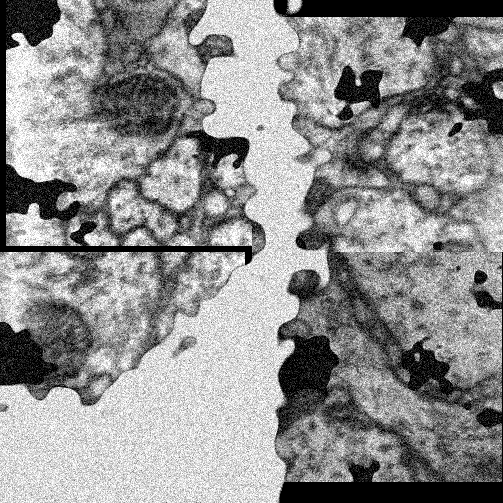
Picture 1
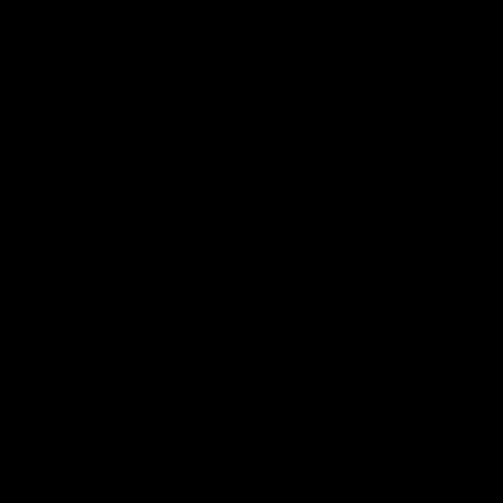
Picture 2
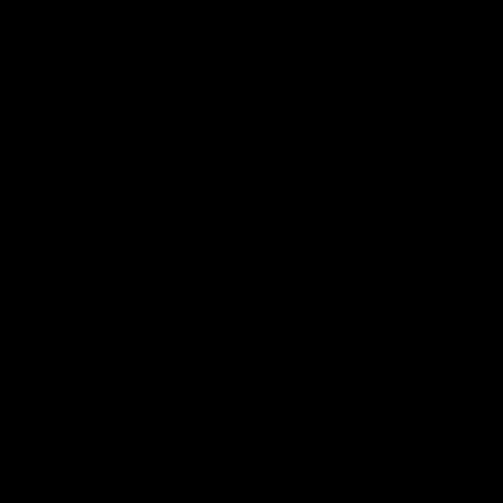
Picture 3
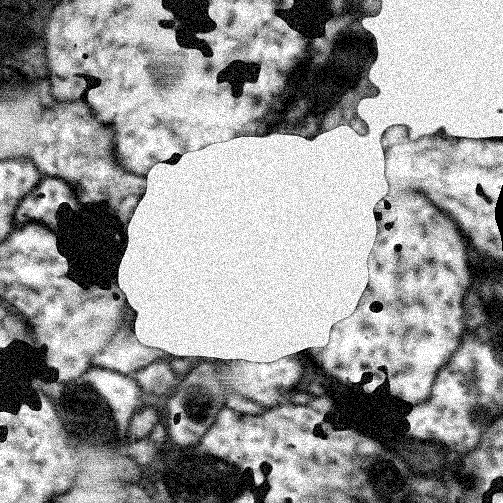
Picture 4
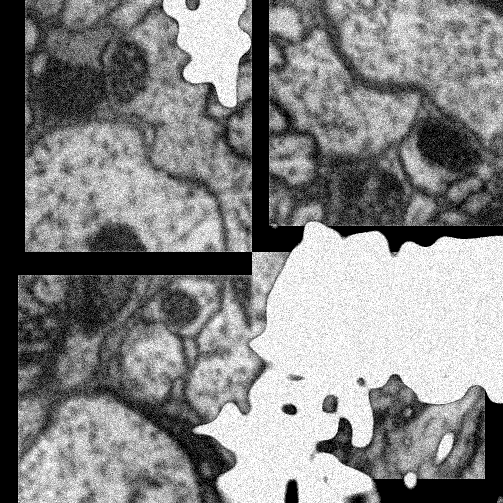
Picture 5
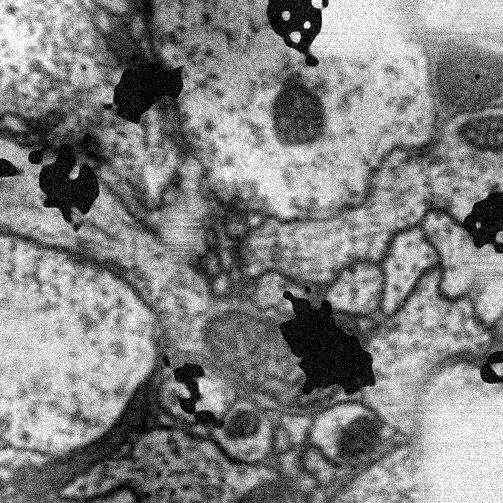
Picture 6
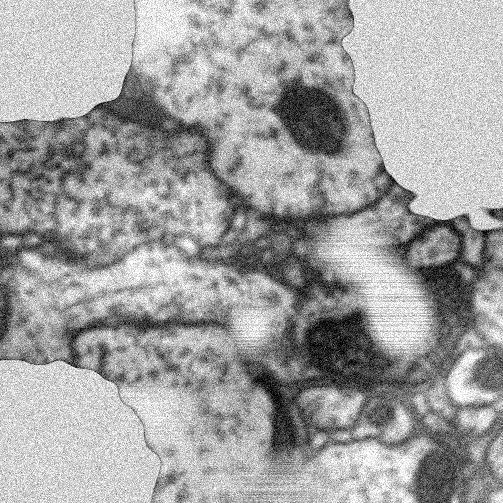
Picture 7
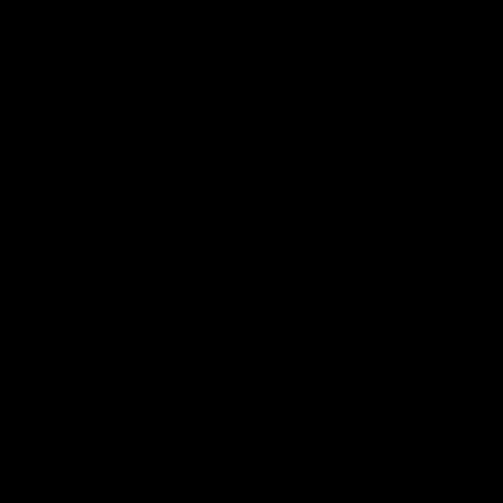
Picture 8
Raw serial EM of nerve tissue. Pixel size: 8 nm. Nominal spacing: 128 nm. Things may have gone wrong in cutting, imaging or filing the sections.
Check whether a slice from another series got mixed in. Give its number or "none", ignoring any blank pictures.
none

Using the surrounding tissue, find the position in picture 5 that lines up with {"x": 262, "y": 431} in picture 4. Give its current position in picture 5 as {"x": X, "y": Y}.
{"x": 219, "y": 372}

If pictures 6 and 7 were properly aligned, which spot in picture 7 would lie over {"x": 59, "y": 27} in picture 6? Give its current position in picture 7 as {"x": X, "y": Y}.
{"x": 51, "y": 129}

